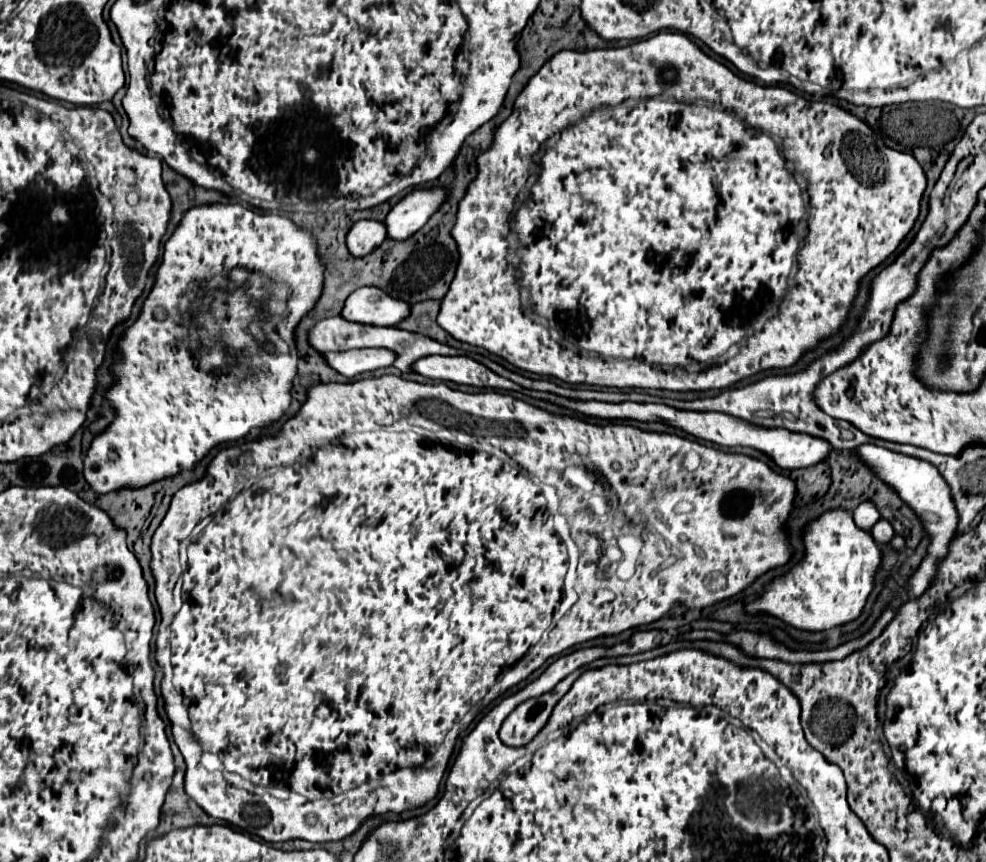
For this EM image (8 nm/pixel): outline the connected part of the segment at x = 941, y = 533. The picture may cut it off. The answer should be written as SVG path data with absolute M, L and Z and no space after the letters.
M861 444L853 452L859 454L861 462L865 462L865 466L869 466L869 470L873 470L873 474L877 474L877 478L881 478L893 490L897 490L897 494L903 498L903 502L917 514L917 518L921 518L921 526L923 526L925 534L929 536L929 546L927 546L925 558L921 560L915 574L911 574L903 584L903 588L913 598L917 598L929 586L929 580L935 574L935 564L937 564L937 560L941 560L945 556L947 544L953 538L955 528L957 528L957 510L953 508L953 498L949 494L949 486L943 480L943 476L939 474L939 470L933 468L925 460L917 460L913 456L889 452L887 448L881 448L875 444Z

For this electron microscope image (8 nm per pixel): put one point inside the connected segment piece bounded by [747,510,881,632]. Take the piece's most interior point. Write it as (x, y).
(830, 586)

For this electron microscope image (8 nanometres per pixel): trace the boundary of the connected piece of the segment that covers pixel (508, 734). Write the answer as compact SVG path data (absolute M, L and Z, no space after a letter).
M575 670L567 678L563 678L551 692L545 692L537 698L529 698L521 702L501 724L499 736L507 746L525 746L531 738L545 726L553 706L563 698L563 694L571 688L571 684L581 676L583 670Z

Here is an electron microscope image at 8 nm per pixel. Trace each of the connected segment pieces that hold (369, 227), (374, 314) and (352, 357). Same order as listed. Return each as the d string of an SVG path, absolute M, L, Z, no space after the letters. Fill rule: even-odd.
M359 220L347 234L347 248L353 256L365 256L373 252L385 240L385 224L377 220Z
M365 286L355 290L341 312L343 318L361 324L375 324L375 326L397 326L411 314L411 306L401 302L385 290L377 290L377 286ZM399 320L399 322L393 322Z
M381 348L329 352L323 356L331 368L335 368L339 374L343 374L347 378L393 366L397 360L397 354L393 354L393 350L381 350Z

